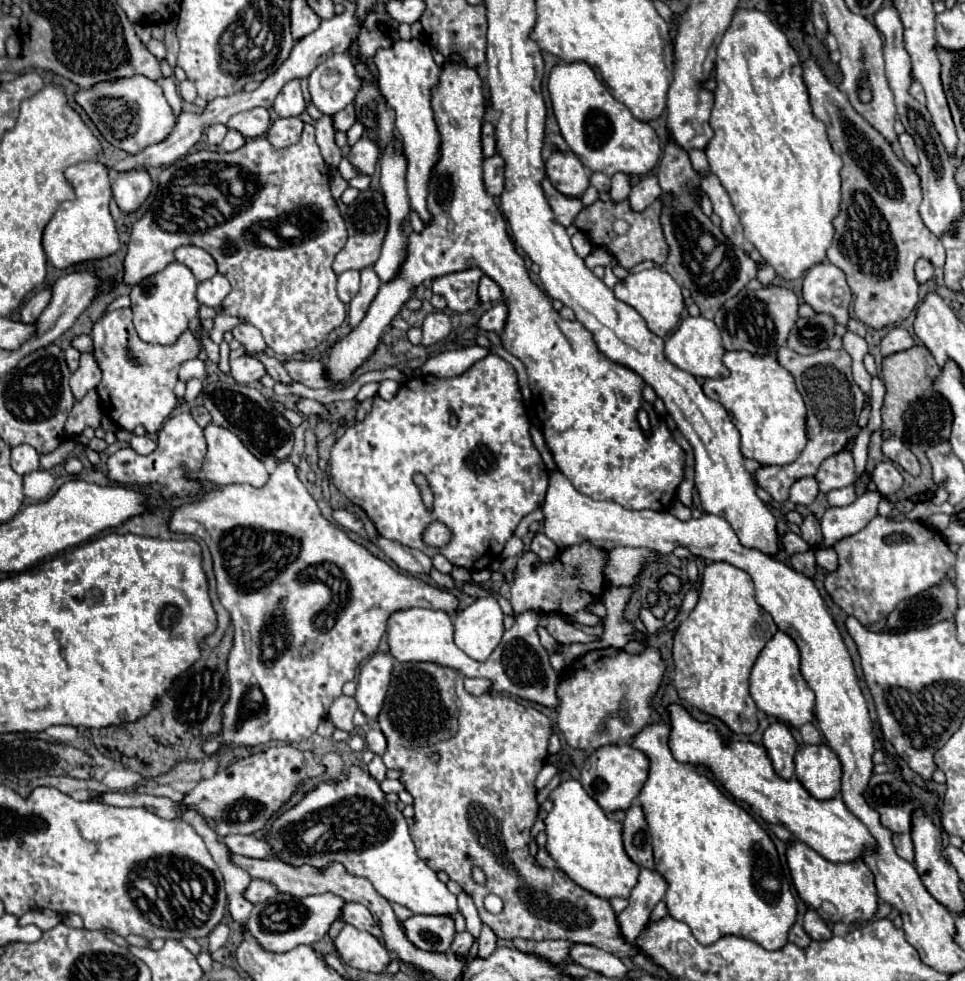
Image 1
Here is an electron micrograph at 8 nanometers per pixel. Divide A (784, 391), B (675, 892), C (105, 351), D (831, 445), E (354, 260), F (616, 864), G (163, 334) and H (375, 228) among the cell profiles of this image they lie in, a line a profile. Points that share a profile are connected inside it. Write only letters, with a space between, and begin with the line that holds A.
A
B
C
D
E H
F
G

